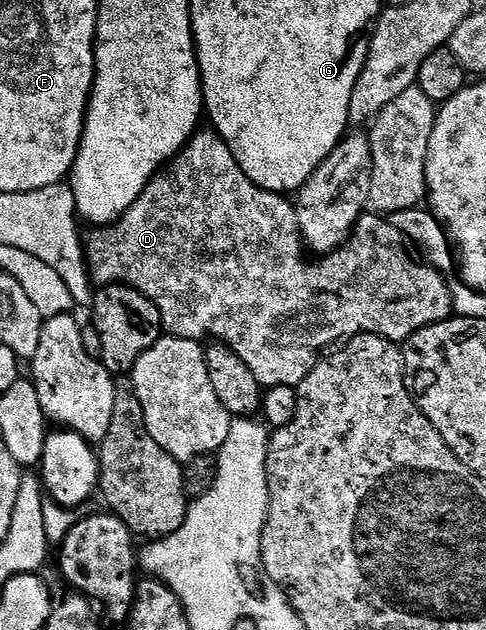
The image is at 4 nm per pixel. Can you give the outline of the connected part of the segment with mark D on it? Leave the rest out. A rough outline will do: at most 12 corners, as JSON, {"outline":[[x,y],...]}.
{"outline":[[199,130],[117,224],[95,285],[227,344],[263,389],[364,332],[451,319],[389,219],[308,252],[295,205]]}

